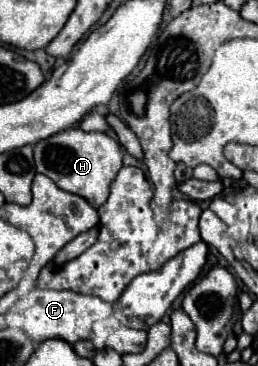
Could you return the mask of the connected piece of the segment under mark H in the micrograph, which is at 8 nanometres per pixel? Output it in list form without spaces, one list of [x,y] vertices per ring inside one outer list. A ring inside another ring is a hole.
[[[68,128],[52,138],[34,144],[36,170],[56,182],[66,192],[80,194],[90,206],[100,208],[110,196],[110,184],[122,168],[122,146],[116,138],[104,132],[84,132],[80,128]]]

